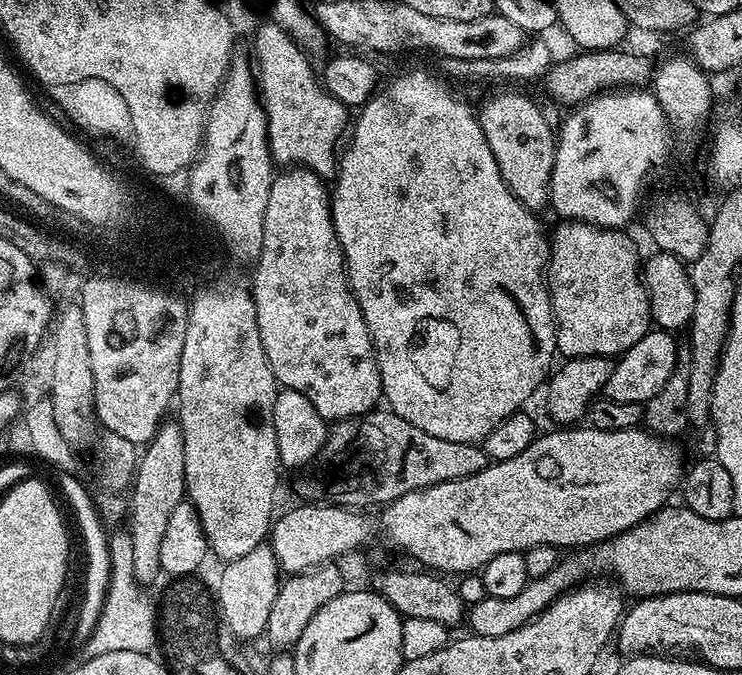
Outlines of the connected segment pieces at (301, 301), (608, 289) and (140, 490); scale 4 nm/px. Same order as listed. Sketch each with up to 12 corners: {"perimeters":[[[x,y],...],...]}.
{"perimeters":[[[270,186],[250,283],[266,362],[325,422],[381,403],[330,192]],[[564,220],[546,269],[561,357],[650,331],[629,233]],[[168,418],[143,445],[127,499],[134,574],[161,575],[185,503],[184,435]]]}

